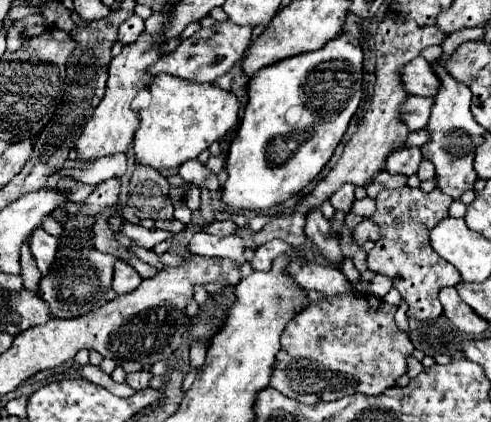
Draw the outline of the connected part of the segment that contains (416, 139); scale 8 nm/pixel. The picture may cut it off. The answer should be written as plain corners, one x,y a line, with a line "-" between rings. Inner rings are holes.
419,129
419,131
411,131
407,141
405,141
405,147
423,147
429,139
429,131
427,129

